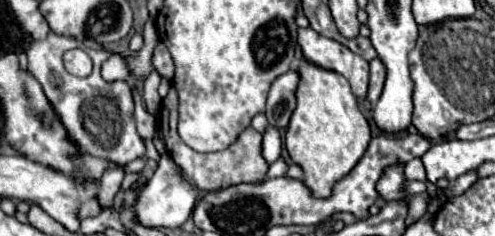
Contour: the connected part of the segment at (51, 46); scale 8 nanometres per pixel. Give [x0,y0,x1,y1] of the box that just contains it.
[27,31,145,165]

